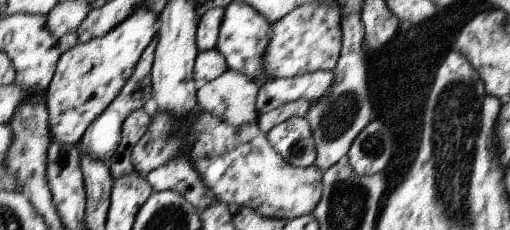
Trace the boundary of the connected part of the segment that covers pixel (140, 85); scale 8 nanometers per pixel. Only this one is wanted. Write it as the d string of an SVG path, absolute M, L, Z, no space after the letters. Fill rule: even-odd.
M158 18L155 22L155 33L152 37L152 42L149 42L144 52L142 52L142 56L140 56L134 67L132 76L126 81L118 96L106 107L106 110L98 118L95 118L90 123L90 126L86 127L83 137L79 140L79 148L82 153L90 158L108 164L109 160L114 156L114 152L120 146L122 123L131 112L143 107L146 101L152 97L151 70L155 59L155 48L159 41L160 28L161 20Z

